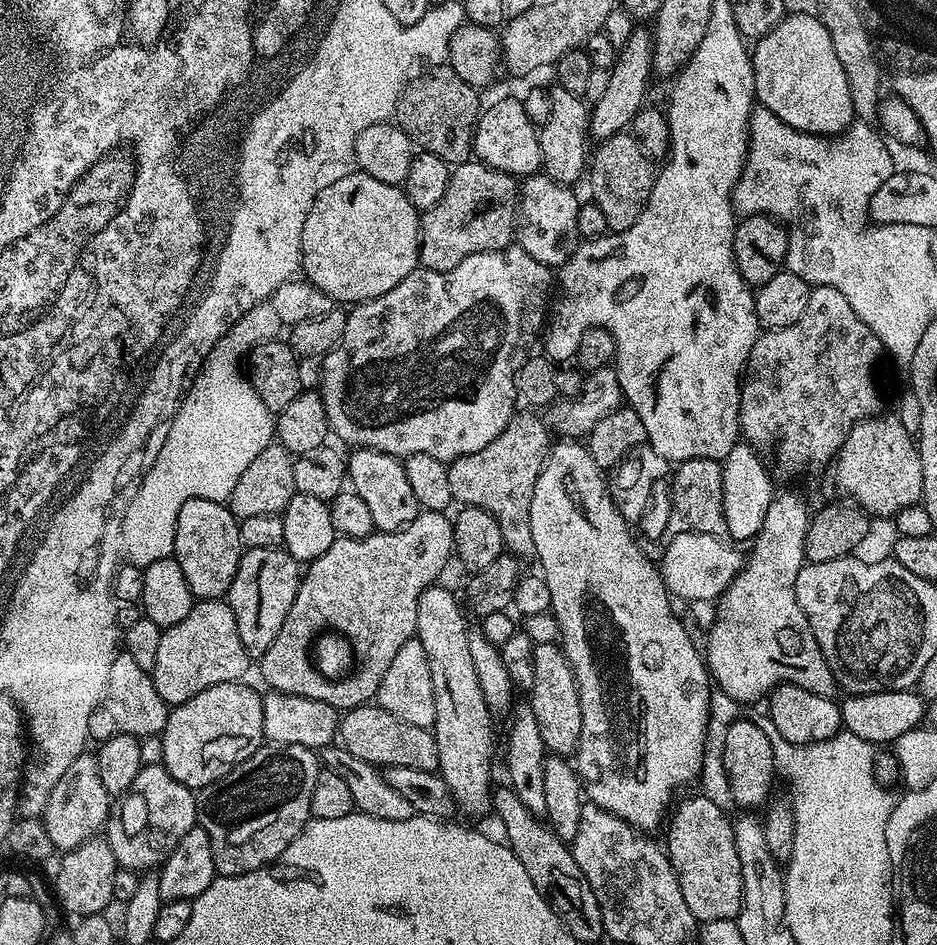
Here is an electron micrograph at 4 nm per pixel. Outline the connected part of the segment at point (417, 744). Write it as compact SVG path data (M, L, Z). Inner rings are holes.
M375 702L359 704L341 715L338 740L346 751L354 754L354 758L362 758L384 768L410 766L414 770L435 772L440 766L438 742L429 729L402 722L402 718L390 714L390 710Z

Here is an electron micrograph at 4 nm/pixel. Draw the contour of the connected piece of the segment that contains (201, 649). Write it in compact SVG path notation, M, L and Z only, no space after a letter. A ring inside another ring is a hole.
M197 599L190 614L174 626L163 629L158 654L151 670L152 681L170 706L175 706L202 694L210 686L231 680L243 681L248 672L250 657L238 638L238 622L234 610L223 599Z

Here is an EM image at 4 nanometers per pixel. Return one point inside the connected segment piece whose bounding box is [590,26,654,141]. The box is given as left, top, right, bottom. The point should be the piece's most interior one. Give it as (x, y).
(629, 75)

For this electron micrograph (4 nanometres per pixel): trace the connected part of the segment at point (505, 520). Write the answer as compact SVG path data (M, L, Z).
M532 410L517 411L494 442L448 464L453 497L461 505L485 508L494 514L498 526L502 526L505 549L517 558L532 558L536 554L534 534L530 534L530 498L550 451L548 428L535 414Z

